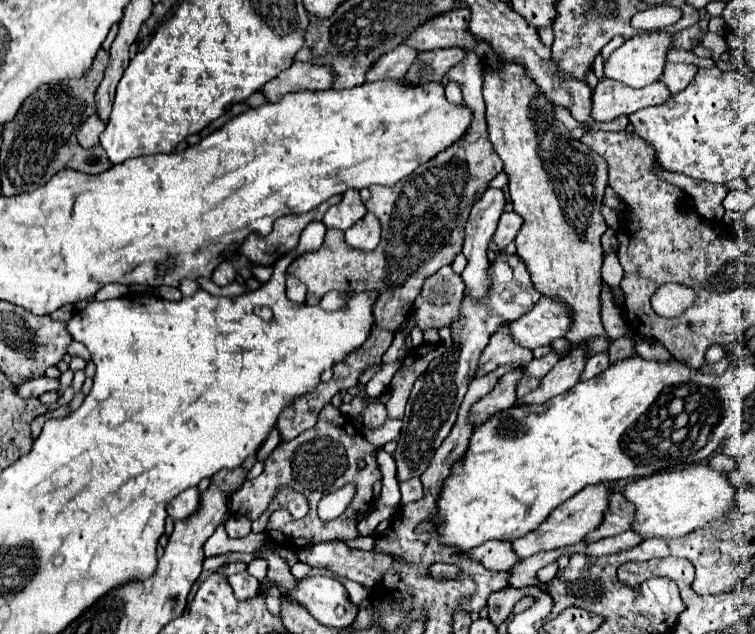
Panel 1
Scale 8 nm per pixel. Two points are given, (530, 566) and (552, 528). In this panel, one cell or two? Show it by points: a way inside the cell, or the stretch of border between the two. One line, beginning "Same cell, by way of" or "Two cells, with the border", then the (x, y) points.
Two cells, with the border (523, 559), (529, 558), (530, 556), (533, 556), (534, 554), (543, 551), (552, 551), (558, 548), (571, 546), (577, 544), (578, 542), (584, 541)

